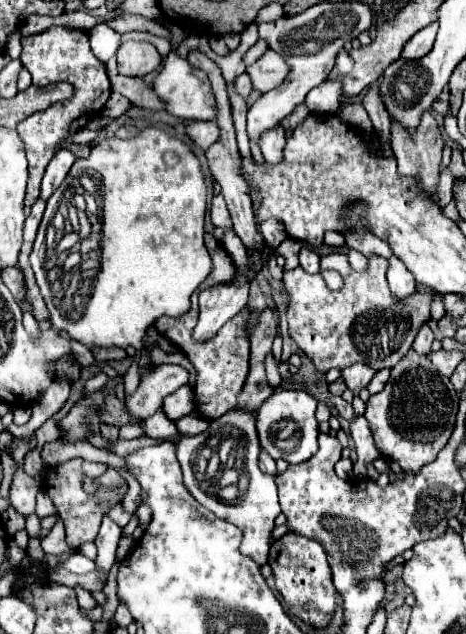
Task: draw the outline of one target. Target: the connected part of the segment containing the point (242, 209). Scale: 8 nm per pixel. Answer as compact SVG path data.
M192 51L192 53L190 53L188 63L194 65L194 67L198 67L198 69L202 69L202 71L208 75L208 79L210 79L210 83L212 83L214 97L216 97L216 111L218 111L218 115L216 115L214 121L216 121L216 125L220 127L220 139L218 139L218 143L214 143L212 147L208 147L208 149L204 151L206 161L208 161L208 167L210 167L210 173L212 173L212 177L220 183L220 187L222 187L222 195L224 195L226 205L228 205L228 211L230 211L230 215L232 215L236 235L242 239L242 243L244 243L246 247L254 247L254 251L264 251L264 239L262 239L262 235L258 233L256 223L254 223L252 201L250 201L250 197L246 195L246 183L244 183L242 175L238 173L238 161L240 161L238 157L240 157L240 153L238 153L238 147L236 147L236 135L234 135L232 113L230 113L230 101L228 101L224 77L222 77L218 65L216 65L214 61L210 61L206 55L198 53L198 51Z

